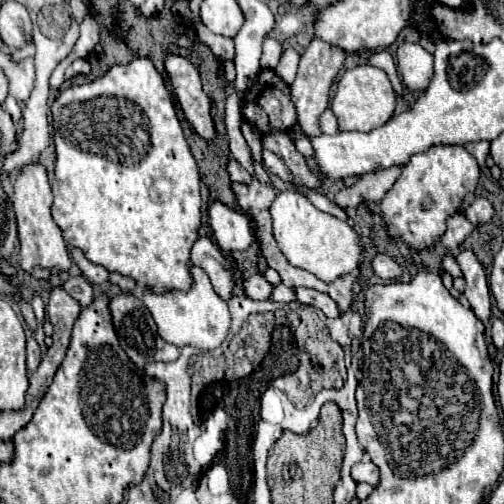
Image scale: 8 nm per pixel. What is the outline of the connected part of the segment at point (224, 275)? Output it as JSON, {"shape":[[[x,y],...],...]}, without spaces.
{"shape":[[[209,236],[197,238],[197,242],[193,244],[191,264],[205,270],[215,292],[221,298],[225,298],[225,300],[231,298],[231,294],[233,294],[233,270],[231,270],[227,258],[221,254],[219,246]]]}

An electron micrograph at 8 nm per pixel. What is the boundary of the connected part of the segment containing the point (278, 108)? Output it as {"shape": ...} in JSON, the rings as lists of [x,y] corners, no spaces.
{"shape":[[[273,78],[273,80],[275,80],[275,86],[267,86],[263,94],[255,100],[259,110],[249,110],[253,108],[253,98],[247,98],[247,102],[243,104],[243,116],[251,124],[255,124],[255,128],[263,134],[275,132],[275,130],[287,132],[289,126],[297,122],[289,86],[279,78]]]}

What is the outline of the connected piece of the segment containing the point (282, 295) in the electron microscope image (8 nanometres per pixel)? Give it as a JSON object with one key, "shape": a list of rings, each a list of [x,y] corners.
{"shape":[[[277,284],[269,296],[273,302],[293,302],[293,288],[287,288],[285,284]]]}

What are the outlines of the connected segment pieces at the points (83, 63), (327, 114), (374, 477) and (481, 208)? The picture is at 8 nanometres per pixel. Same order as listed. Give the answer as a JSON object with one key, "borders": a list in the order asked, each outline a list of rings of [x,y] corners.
{"borders":[[[[83,58],[75,60],[75,62],[67,68],[65,78],[73,78],[73,76],[79,76],[79,74],[83,74],[83,76],[87,76],[87,74],[89,74],[89,62],[87,62],[87,60],[83,60]]],[[[329,108],[321,114],[321,118],[319,118],[319,128],[321,128],[323,134],[337,134],[337,132],[339,132],[339,130],[337,130],[337,118],[335,118],[335,114],[333,114]]],[[[367,454],[363,456],[363,460],[359,464],[355,464],[351,468],[351,476],[355,482],[367,482],[371,486],[377,486],[377,482],[379,482],[379,470]]],[[[477,198],[473,204],[469,204],[467,208],[465,208],[465,218],[473,224],[473,226],[479,226],[479,224],[485,224],[485,222],[489,222],[491,220],[491,216],[493,216],[493,206],[491,206],[491,202],[487,200],[487,198]]]]}

